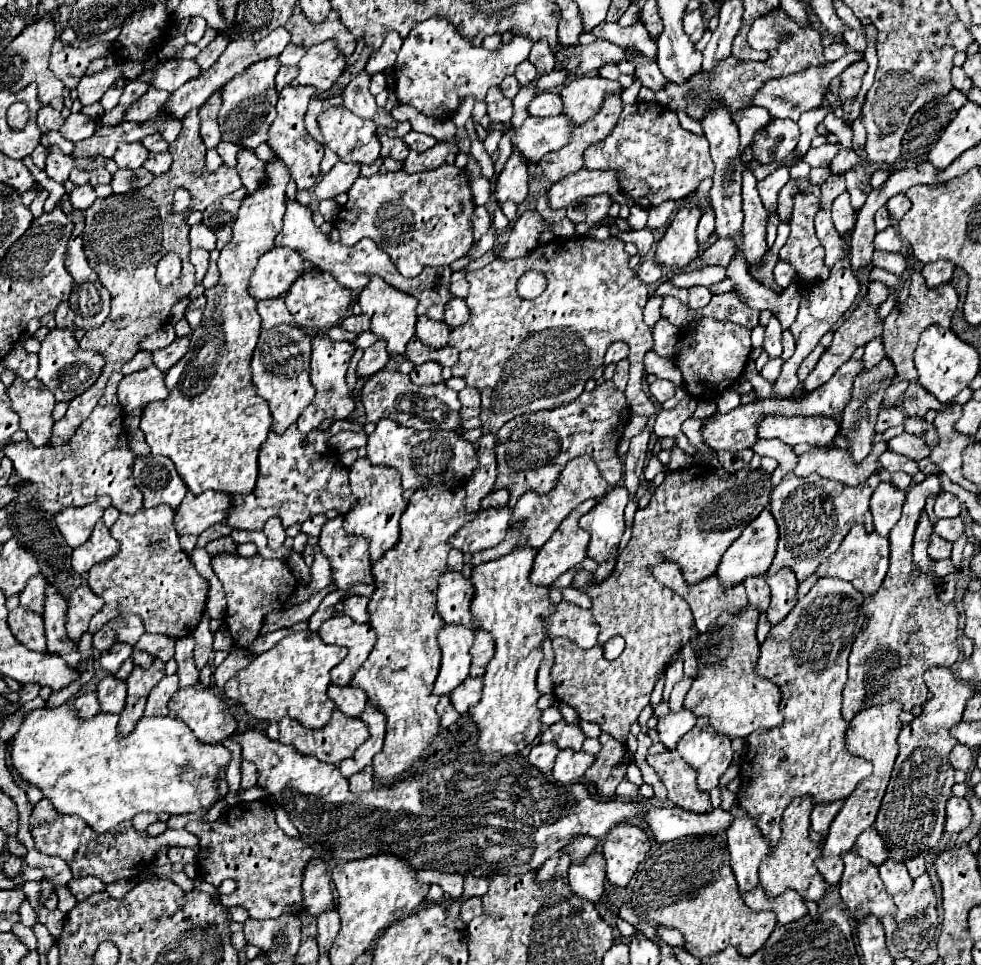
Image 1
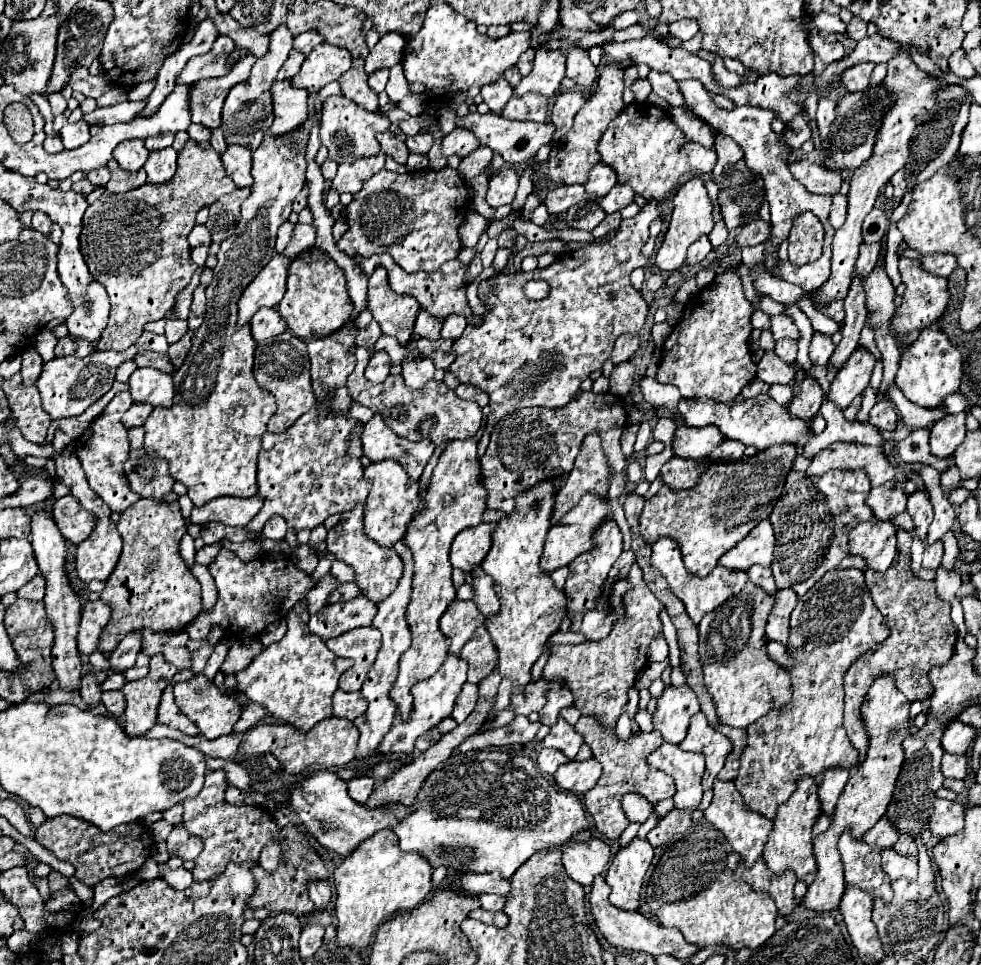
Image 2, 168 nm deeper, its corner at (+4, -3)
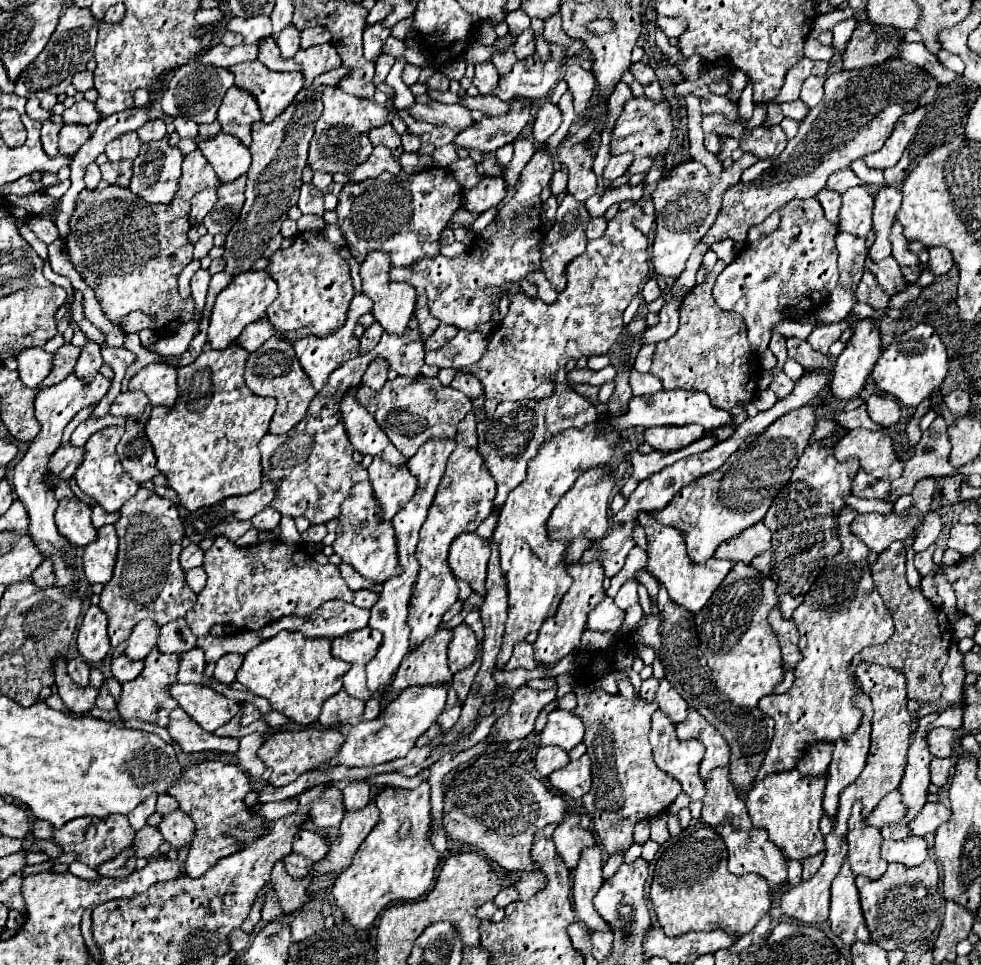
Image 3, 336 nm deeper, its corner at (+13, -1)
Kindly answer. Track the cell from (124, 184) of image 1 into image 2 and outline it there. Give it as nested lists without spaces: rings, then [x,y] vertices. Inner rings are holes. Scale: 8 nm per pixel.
[[[116,168],[112,172],[112,180],[106,184],[108,192],[128,192],[132,188],[138,188],[146,182],[146,172],[138,170],[138,172],[126,172],[122,168]]]

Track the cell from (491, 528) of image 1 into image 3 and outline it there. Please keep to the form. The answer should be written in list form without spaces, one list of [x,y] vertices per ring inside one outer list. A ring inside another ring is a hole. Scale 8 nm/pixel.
[[[463,532],[451,542],[447,562],[455,578],[465,580],[473,588],[473,592],[485,594],[485,572],[489,554],[491,546],[485,538],[477,536],[475,532]]]

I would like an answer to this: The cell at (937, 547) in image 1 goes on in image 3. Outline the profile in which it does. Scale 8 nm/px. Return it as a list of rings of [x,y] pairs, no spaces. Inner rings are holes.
[[[929,546],[925,552],[915,554],[915,568],[919,570],[921,576],[927,576],[933,570],[933,552],[935,552],[935,546]]]

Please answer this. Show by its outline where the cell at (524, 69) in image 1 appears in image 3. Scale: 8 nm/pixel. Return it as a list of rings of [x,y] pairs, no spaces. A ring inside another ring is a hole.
[[[527,28],[517,36],[517,42],[513,44],[513,52],[517,60],[525,60],[535,52],[535,42],[533,42],[533,30]]]

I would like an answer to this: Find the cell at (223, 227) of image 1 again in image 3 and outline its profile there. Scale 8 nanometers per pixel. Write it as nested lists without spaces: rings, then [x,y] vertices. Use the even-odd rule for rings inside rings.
[[[245,176],[229,182],[229,184],[221,184],[217,188],[217,202],[215,206],[209,210],[209,214],[203,218],[203,226],[207,228],[209,234],[227,234],[231,230],[231,226],[237,220],[237,214],[241,212],[243,206],[243,190],[245,190]]]

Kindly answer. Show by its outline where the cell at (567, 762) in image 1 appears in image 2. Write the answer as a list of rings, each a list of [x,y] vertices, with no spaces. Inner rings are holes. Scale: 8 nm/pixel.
[[[594,758],[584,760],[584,762],[572,760],[572,762],[568,762],[556,770],[554,782],[562,790],[568,790],[574,794],[584,794],[590,788],[594,788],[594,784],[600,778],[600,772],[602,772],[600,764]]]

